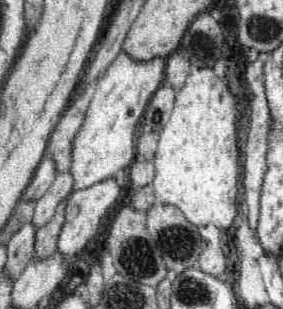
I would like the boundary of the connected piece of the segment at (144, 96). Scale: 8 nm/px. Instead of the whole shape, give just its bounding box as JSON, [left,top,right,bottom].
[72,53,166,193]

